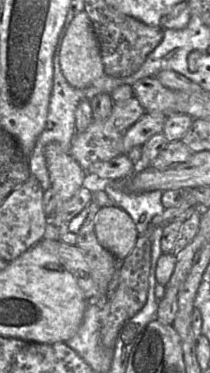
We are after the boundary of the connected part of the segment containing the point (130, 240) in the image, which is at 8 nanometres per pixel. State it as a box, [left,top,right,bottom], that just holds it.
[95,207,138,261]

